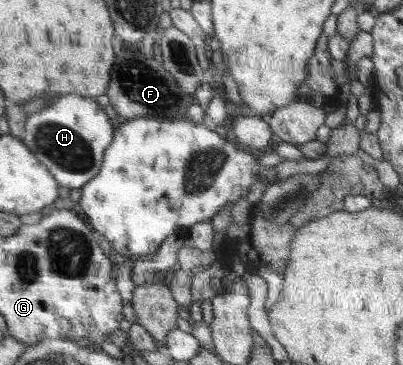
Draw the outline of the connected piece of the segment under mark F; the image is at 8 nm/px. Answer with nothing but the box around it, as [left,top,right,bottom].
[106,39,195,120]

